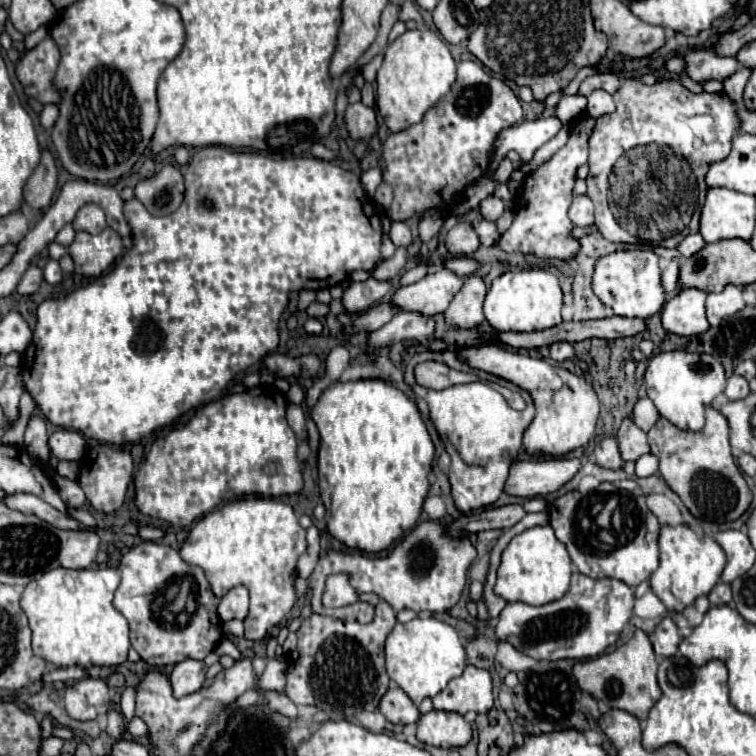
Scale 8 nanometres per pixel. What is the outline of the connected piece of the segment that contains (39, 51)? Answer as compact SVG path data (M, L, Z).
M52 37L40 41L16 65L16 75L28 97L40 103L60 103L60 91L54 89L54 75L60 61L60 51Z

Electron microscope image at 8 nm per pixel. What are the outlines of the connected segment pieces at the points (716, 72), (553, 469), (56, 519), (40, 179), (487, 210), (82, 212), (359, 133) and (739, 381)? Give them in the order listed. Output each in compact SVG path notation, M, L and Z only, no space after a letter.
M702 49L702 51L690 51L686 57L686 73L696 81L704 83L708 79L726 79L740 67L736 57L722 57L714 49Z
M580 459L516 461L510 467L504 491L516 497L538 497L558 491L582 467Z
M16 493L16 495L8 495L4 499L4 503L10 505L10 509L18 509L26 515L36 515L42 521L46 521L58 529L80 529L80 523L74 517L70 517L68 513L60 513L58 509L54 509L40 497L34 497L28 493Z
M42 151L42 159L34 169L32 177L24 185L24 201L32 209L48 207L56 191L56 165L48 151Z
M486 197L482 203L480 203L480 213L482 213L482 217L484 219L488 219L488 221L496 221L502 213L504 213L504 201L502 199L498 199L498 197Z
M88 203L78 209L72 225L76 231L86 231L86 233L94 235L94 233L100 233L102 229L106 229L106 215L98 205Z
M354 103L354 105L348 105L346 107L346 129L350 133L352 139L370 139L378 125L376 125L376 113L374 109L366 107L364 103Z
M732 375L728 381L726 381L726 389L724 389L724 395L728 399L742 399L750 393L748 389L748 381L740 375Z

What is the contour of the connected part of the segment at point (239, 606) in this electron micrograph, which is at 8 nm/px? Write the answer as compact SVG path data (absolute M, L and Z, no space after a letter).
M240 585L240 587L234 587L230 593L226 593L218 605L218 615L222 621L246 619L246 615L248 615L248 589Z

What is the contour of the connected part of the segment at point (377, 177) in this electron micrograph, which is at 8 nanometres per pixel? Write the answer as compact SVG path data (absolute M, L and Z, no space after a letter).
M376 167L376 169L368 169L368 171L362 173L362 179L360 179L360 181L362 181L366 193L372 197L374 191L376 191L376 187L382 183L382 173L380 173L378 167Z

